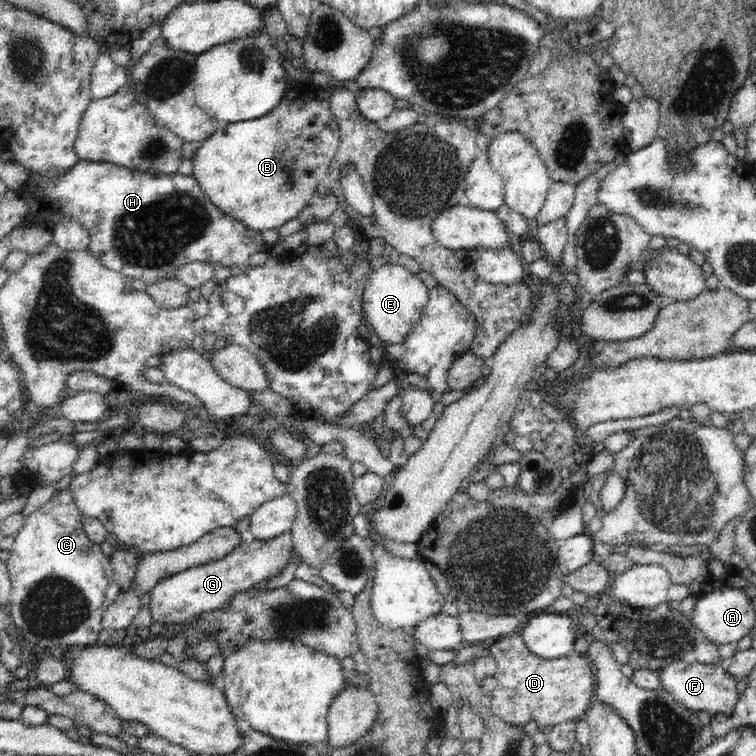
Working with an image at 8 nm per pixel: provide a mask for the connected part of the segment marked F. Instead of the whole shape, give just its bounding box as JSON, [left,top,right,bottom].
[656,659,740,716]

